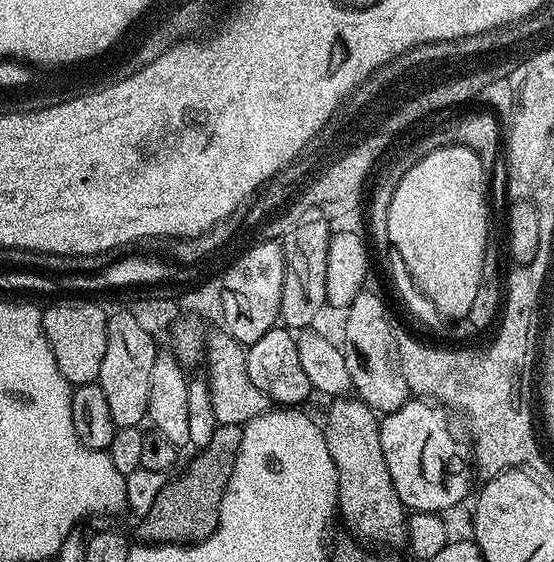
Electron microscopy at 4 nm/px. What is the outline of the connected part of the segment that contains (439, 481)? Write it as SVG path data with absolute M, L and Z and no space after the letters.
M411 398L400 410L385 413L378 426L380 450L384 450L384 462L388 462L392 486L410 512L446 514L470 492L471 461L458 453L458 444L437 410L425 399Z

